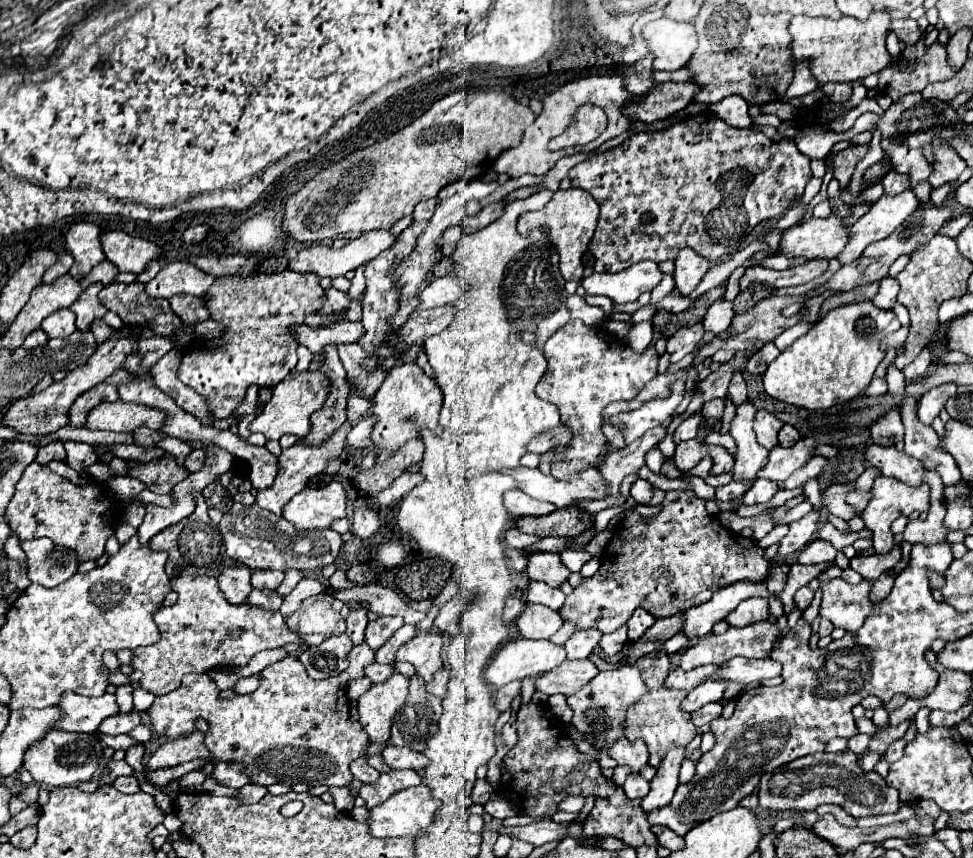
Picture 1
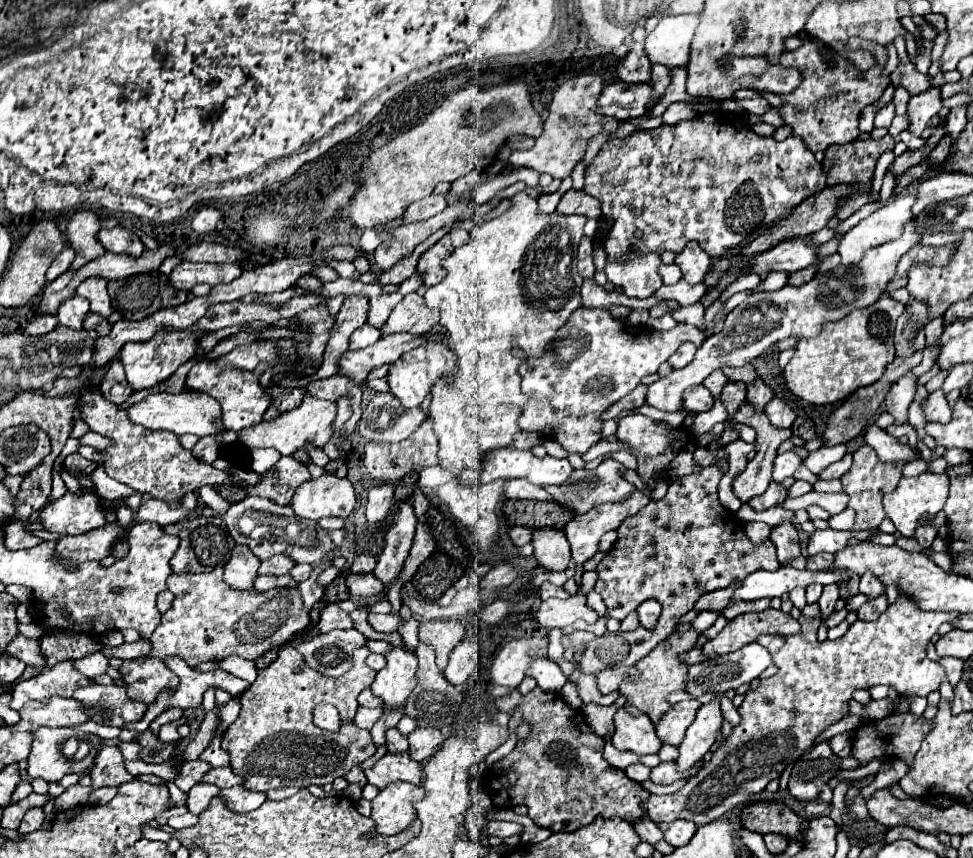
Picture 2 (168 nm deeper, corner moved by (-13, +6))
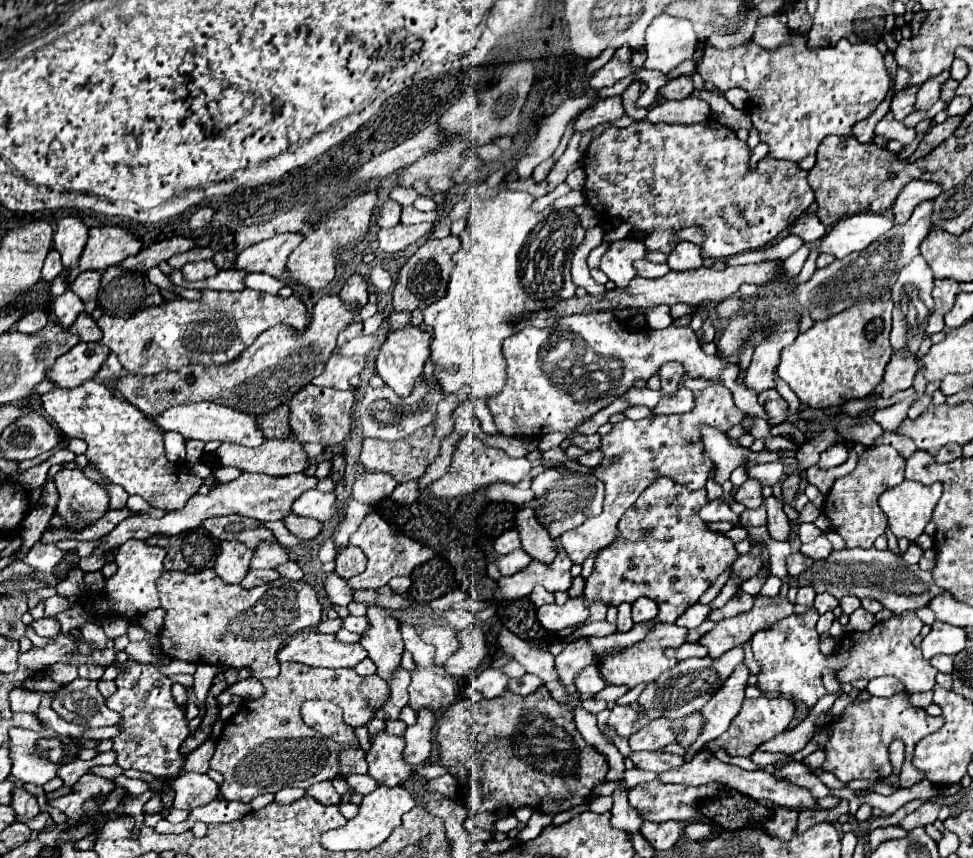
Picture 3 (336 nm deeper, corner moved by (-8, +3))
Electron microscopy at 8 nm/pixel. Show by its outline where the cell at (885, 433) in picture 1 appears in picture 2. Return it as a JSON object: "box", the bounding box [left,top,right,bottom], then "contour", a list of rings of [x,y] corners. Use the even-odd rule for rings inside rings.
{"box":[885,374,917,424],"contour":[[[905,374],[887,392],[885,406],[887,406],[887,412],[893,416],[895,424],[907,424],[907,410],[915,398],[915,388],[917,388],[915,382],[917,380],[911,374]]]}

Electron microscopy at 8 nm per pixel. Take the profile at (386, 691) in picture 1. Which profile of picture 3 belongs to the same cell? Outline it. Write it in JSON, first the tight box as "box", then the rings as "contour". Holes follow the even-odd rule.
{"box":[360,605,404,681],"contour":[[[366,605],[366,617],[370,621],[366,633],[360,637],[360,645],[368,651],[368,657],[376,663],[378,675],[390,681],[404,651],[402,637],[398,633],[398,621],[378,605]]]}

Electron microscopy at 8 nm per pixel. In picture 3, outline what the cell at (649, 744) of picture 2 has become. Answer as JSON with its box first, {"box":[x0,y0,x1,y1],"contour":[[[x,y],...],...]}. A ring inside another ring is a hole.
{"box":[608,705,638,739],"contour":[[[616,705],[612,711],[610,711],[610,717],[608,717],[608,725],[624,739],[628,739],[634,731],[634,723],[636,723],[636,717],[638,713],[630,707],[630,705]]]}

